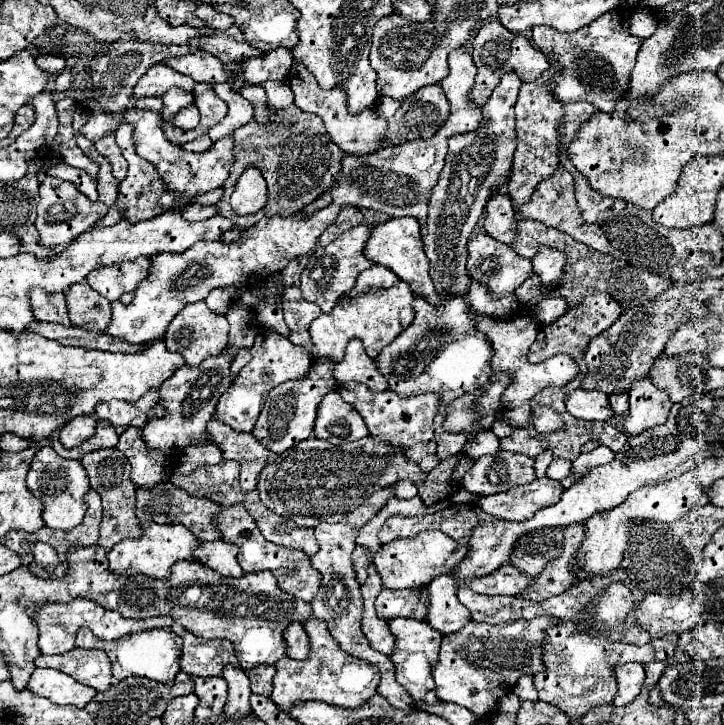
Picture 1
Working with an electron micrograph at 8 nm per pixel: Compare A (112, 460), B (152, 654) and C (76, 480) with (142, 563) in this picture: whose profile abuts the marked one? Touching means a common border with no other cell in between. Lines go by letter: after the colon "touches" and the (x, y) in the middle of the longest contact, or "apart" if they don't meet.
A: touches (127, 537)
B: apart
C: apart

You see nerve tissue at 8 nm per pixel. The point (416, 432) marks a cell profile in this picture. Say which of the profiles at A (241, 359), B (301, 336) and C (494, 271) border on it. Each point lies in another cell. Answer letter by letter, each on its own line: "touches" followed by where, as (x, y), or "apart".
A: apart
B: apart
C: apart

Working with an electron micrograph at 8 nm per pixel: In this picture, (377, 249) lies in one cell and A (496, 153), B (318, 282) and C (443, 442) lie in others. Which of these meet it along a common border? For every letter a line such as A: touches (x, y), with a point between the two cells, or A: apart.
A: touches (428, 268)
B: touches (365, 247)
C: touches (429, 302)

